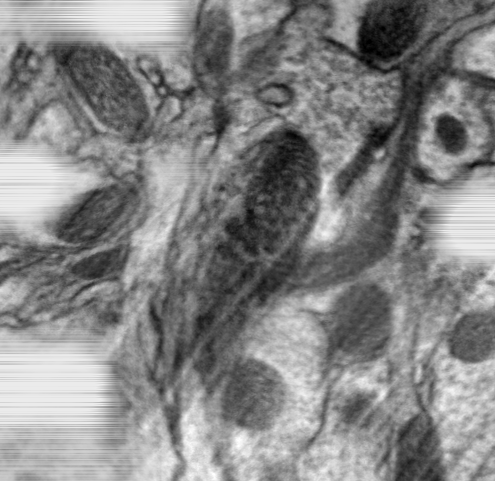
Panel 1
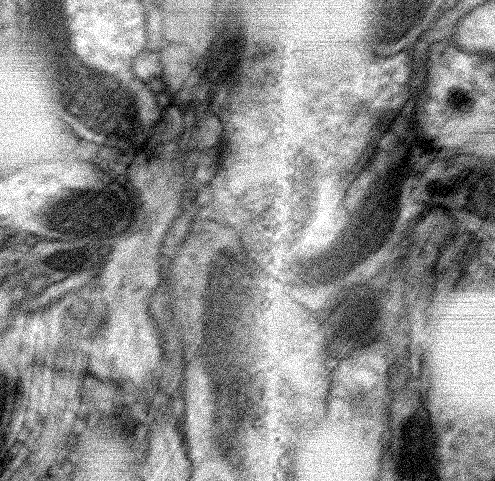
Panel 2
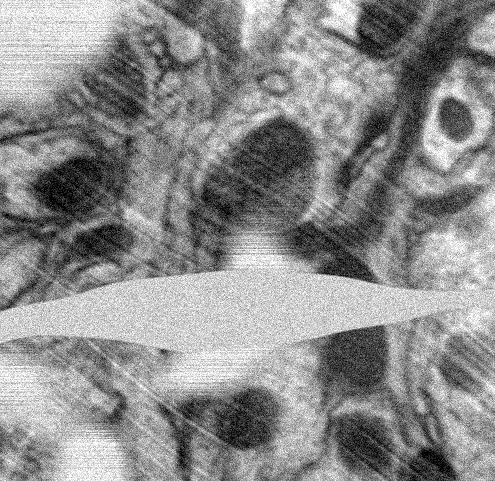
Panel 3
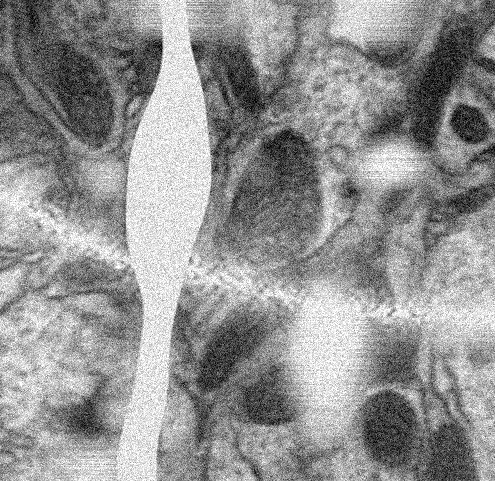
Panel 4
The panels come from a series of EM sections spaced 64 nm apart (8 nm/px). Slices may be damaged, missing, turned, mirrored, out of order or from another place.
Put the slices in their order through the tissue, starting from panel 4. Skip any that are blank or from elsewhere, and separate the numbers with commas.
4, 3, 1, 2

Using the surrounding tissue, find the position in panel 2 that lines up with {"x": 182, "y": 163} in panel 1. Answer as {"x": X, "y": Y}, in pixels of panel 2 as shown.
{"x": 172, "y": 190}

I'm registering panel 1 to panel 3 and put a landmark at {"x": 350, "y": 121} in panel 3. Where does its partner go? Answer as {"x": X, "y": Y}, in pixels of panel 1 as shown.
{"x": 350, "y": 129}

